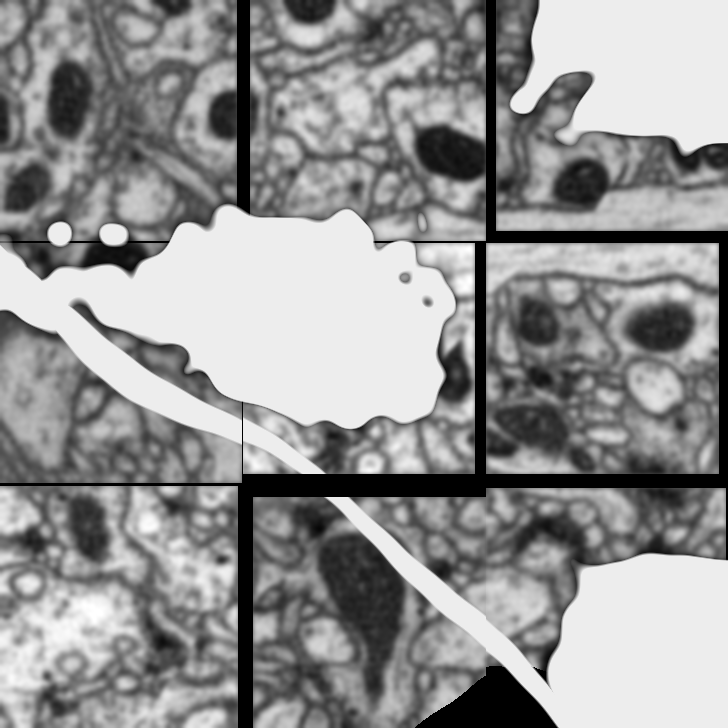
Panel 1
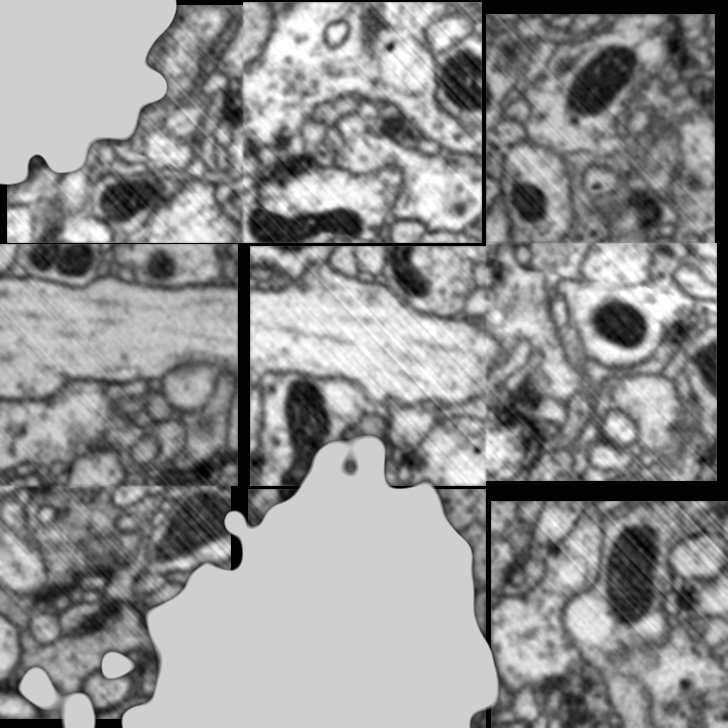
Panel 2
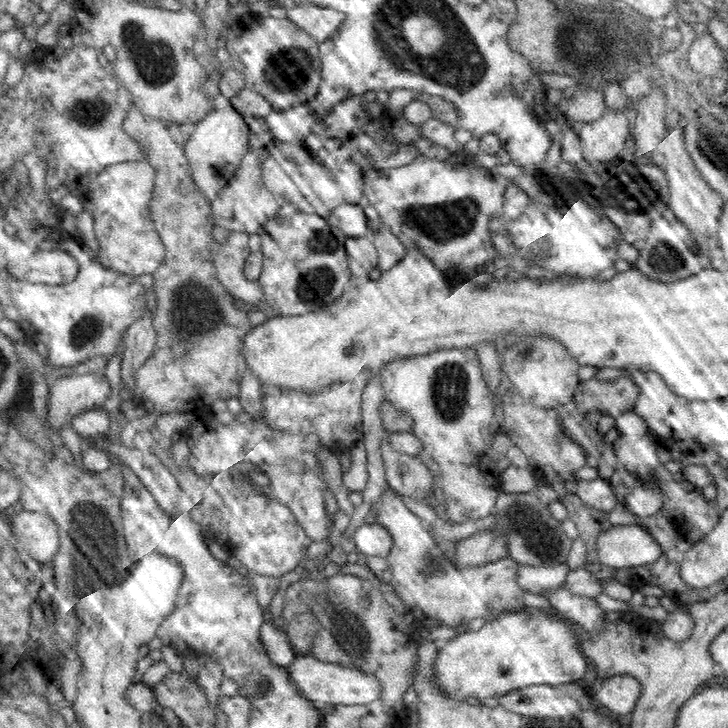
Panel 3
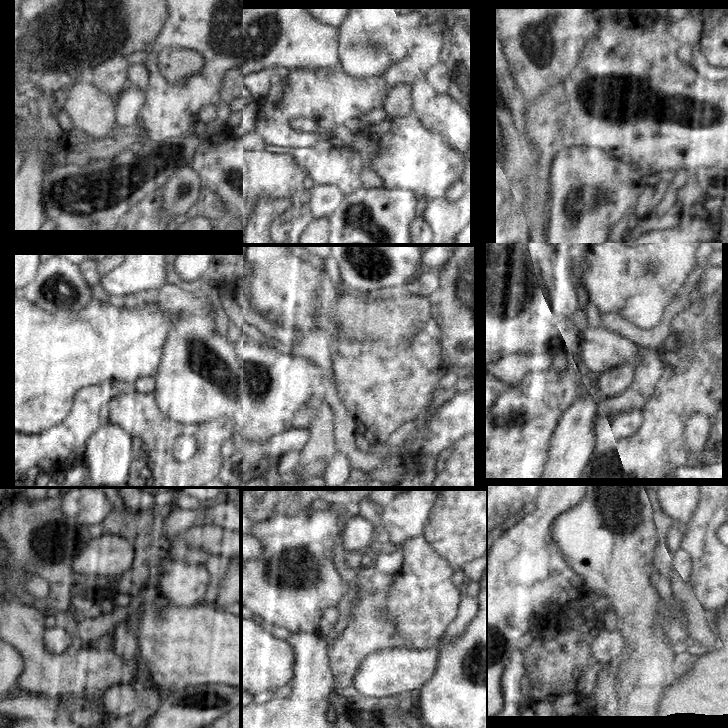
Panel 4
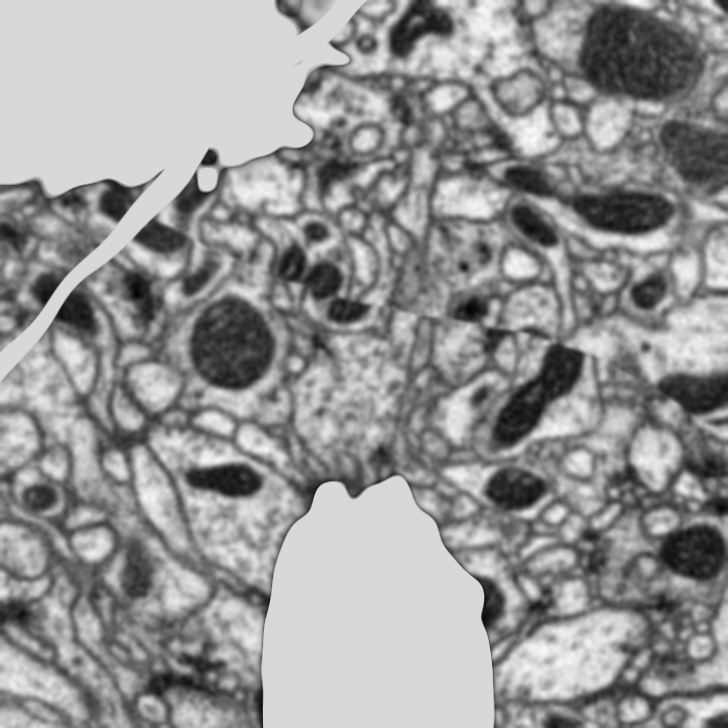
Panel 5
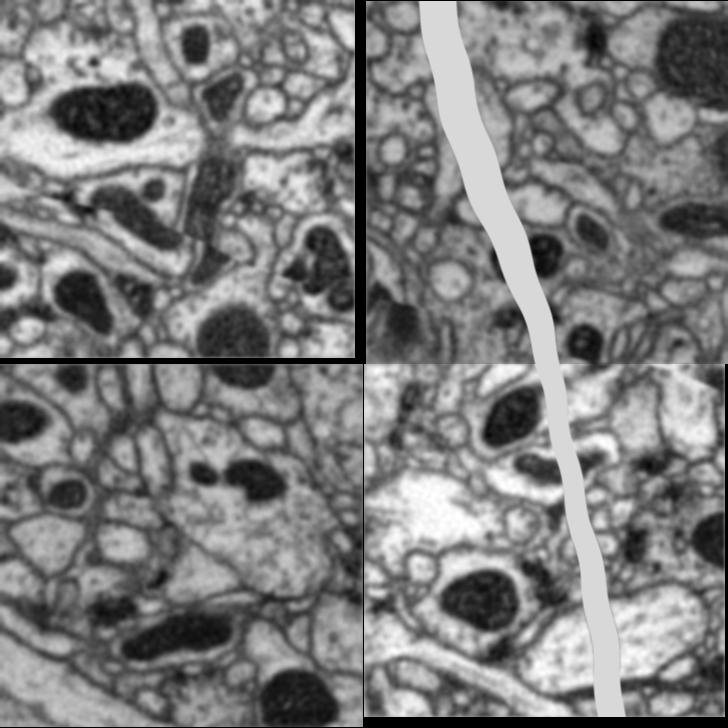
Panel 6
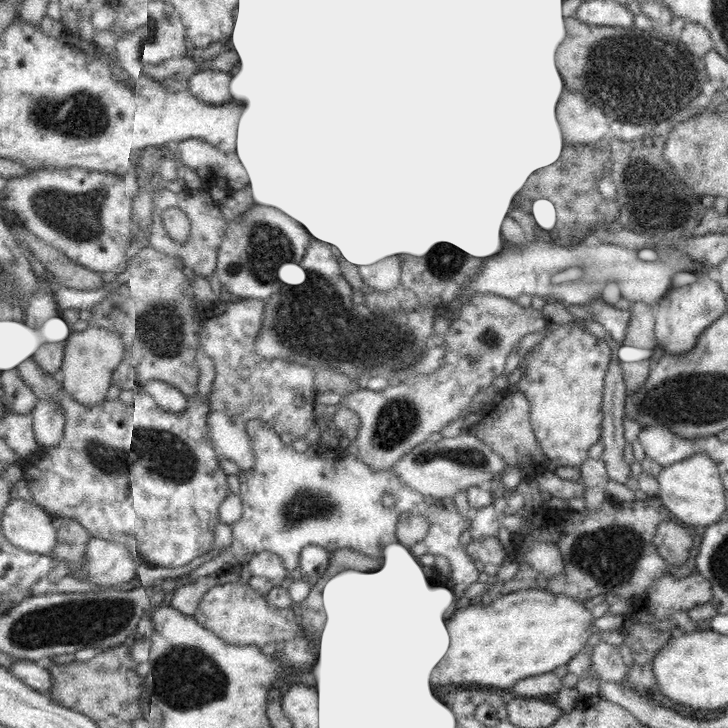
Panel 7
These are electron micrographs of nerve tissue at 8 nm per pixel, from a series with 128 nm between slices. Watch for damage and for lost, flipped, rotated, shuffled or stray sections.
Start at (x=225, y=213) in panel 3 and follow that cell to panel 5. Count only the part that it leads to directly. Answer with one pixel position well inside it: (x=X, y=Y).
(x=259, y=181)

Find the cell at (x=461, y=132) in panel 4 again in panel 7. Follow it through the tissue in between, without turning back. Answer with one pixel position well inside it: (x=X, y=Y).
(x=212, y=87)

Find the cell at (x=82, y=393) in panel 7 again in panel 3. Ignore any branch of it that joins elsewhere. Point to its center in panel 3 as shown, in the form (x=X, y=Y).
(x=70, y=396)

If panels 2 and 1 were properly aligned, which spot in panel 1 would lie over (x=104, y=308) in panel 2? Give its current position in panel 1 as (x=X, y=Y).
(x=660, y=211)

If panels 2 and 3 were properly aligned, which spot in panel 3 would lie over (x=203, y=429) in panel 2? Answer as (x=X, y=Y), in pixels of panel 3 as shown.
(x=532, y=417)

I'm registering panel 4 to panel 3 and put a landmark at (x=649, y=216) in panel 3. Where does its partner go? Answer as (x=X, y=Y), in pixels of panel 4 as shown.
(x=74, y=213)

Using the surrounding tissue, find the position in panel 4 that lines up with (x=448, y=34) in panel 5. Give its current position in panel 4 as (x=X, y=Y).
(x=238, y=9)

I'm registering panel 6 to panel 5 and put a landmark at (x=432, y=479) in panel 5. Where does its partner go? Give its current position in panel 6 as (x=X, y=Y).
(x=446, y=468)

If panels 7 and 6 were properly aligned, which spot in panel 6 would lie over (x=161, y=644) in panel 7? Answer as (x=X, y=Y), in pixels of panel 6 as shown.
(x=275, y=672)

